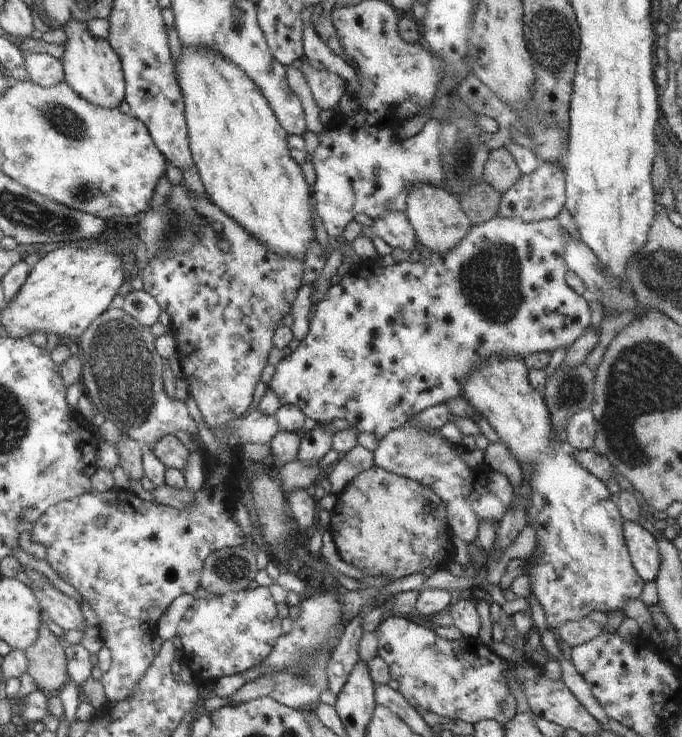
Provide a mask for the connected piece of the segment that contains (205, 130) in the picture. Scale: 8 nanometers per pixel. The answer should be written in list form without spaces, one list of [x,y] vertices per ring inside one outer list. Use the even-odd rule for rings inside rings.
[[[182,45],[175,61],[175,77],[185,106],[189,147],[209,200],[269,251],[285,257],[295,256],[304,261],[311,240],[316,240],[308,197],[312,188],[306,183],[300,165],[291,157],[287,145],[288,134],[278,122],[268,101],[246,72],[220,51],[204,47],[189,49]]]

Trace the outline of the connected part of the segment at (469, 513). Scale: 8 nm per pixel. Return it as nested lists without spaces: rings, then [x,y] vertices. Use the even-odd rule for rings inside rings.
[[[406,424],[386,433],[373,455],[375,464],[380,468],[431,488],[446,507],[451,532],[468,544],[476,540],[482,520],[496,526],[496,520],[500,520],[509,507],[514,491],[503,474],[488,466],[480,464],[470,468],[450,448],[452,445],[441,435],[434,434],[434,429],[413,428]]]

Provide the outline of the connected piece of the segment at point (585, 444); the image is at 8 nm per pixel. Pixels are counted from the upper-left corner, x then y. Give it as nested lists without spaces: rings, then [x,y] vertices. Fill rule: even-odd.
[[[590,408],[579,410],[568,421],[564,440],[572,445],[574,450],[588,450],[593,448],[595,439],[595,418]]]

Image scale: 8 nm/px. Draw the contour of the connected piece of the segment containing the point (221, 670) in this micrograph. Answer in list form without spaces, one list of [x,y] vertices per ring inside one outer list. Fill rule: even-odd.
[[[268,587],[246,588],[243,591],[210,595],[204,599],[194,600],[190,605],[188,615],[184,617],[183,623],[177,629],[177,635],[180,636],[183,646],[185,662],[191,670],[196,684],[200,686],[208,683],[214,684],[222,676],[240,674],[248,668],[261,665],[274,648],[276,639],[283,634],[281,619],[276,612],[276,603],[274,603]]]

